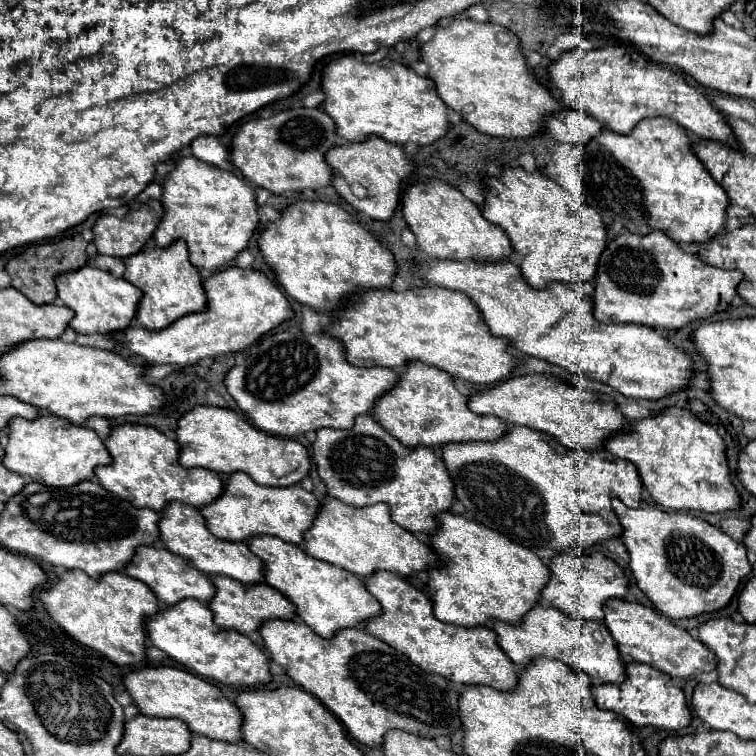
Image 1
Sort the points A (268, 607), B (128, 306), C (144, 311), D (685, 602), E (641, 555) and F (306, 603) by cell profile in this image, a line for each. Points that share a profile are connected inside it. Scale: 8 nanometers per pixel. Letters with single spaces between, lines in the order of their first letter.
A
B
C
D E
F

